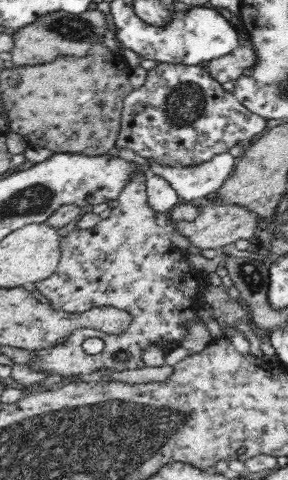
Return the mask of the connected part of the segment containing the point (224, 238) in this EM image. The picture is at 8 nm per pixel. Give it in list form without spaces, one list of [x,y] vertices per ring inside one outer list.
[[[210,201],[205,205],[192,222],[178,221],[175,224],[175,229],[182,236],[186,236],[192,246],[196,246],[196,248],[200,248],[201,250],[212,248],[219,251],[226,244],[230,244],[241,238],[250,240],[254,236],[258,222],[257,214],[248,211],[248,209],[242,206],[218,201]]]

